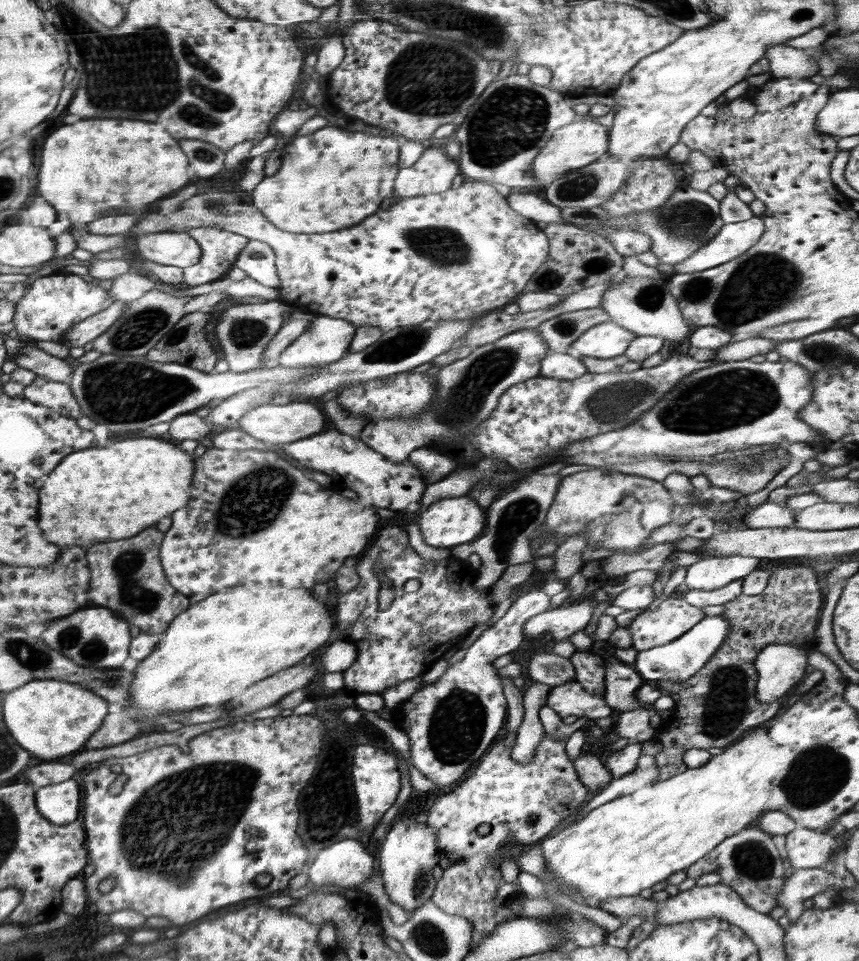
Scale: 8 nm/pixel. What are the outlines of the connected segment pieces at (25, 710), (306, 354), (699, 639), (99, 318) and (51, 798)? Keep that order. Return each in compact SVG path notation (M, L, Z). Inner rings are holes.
M33 680L5 694L4 720L8 720L8 730L22 748L28 748L28 752L42 760L54 760L80 750L102 726L108 710L108 701L103 697L62 680Z
M317 315L309 322L307 329L296 340L293 340L292 344L284 349L284 352L281 352L278 358L279 364L285 367L313 367L340 360L348 352L356 329L356 325L346 320Z
M708 616L700 620L691 630L668 644L656 646L650 650L638 651L632 665L644 680L669 680L670 682L685 682L694 676L718 650L724 642L730 623L722 616Z
M113 302L90 318L85 318L71 326L60 338L59 343L65 344L69 349L84 346L87 342L98 338L107 328L110 328L116 319L126 310L129 302Z
M66 780L62 784L52 784L40 788L40 798L36 798L41 815L52 824L74 823L80 812L80 786L76 780Z

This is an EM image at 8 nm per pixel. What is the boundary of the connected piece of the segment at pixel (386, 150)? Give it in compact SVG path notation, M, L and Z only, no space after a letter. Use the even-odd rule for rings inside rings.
M328 124L310 136L295 138L280 151L280 170L256 185L251 192L252 204L280 230L294 234L320 234L354 226L372 216L380 202L392 194L400 147L393 137L348 134L340 126Z

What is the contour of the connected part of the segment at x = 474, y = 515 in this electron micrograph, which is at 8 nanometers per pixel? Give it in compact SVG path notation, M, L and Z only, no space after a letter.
M468 496L456 498L442 498L423 508L420 512L418 526L427 545L436 548L449 549L450 547L470 543L485 530L486 513L478 503Z

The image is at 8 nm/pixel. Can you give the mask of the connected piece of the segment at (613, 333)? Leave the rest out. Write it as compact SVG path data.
M608 321L589 328L568 348L570 356L579 358L581 355L600 357L601 359L624 355L636 333L622 328L615 322Z

